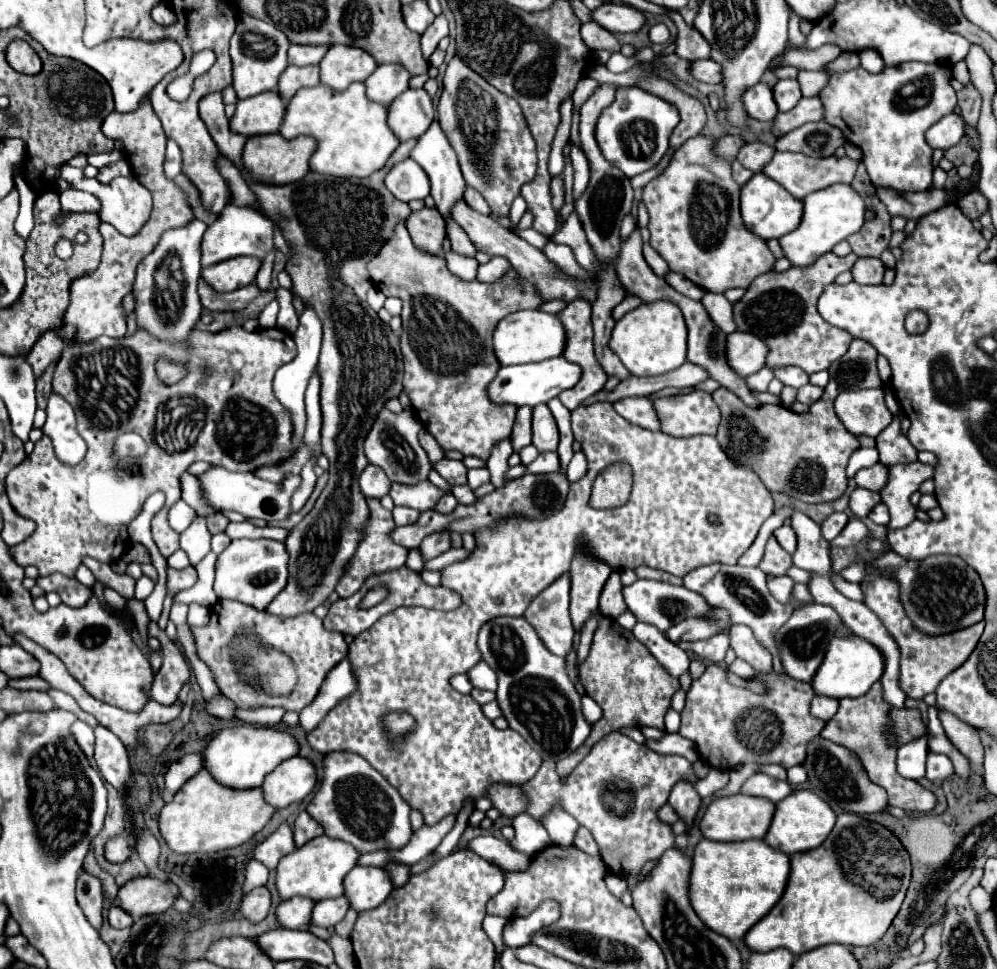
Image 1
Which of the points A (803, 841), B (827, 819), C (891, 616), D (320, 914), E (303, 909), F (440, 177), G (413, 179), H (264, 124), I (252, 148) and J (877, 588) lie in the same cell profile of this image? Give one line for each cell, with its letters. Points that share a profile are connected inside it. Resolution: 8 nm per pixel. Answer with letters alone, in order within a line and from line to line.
A B
C J
D
E
F
G
H
I

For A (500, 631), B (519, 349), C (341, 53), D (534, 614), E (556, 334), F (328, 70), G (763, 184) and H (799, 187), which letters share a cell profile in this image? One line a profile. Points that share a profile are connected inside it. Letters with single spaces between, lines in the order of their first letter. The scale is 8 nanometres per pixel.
A
B E
C F
D
G
H

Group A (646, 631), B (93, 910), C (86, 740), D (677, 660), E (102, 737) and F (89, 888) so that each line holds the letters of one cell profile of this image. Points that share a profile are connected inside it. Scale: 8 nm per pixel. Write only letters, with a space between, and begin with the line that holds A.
A D
B F
C
E

